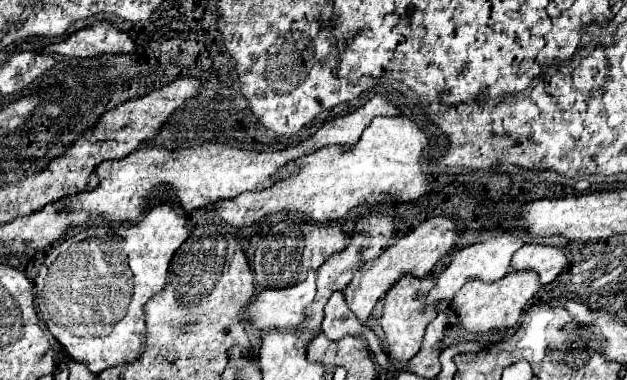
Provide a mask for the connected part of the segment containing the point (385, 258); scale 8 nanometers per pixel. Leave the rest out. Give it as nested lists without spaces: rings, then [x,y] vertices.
[[[434,217],[434,219],[424,221],[412,233],[400,237],[392,247],[384,249],[378,259],[360,265],[360,269],[356,271],[356,275],[352,277],[348,287],[342,291],[348,309],[364,323],[370,317],[370,313],[372,313],[374,305],[378,303],[378,299],[382,299],[394,287],[394,283],[400,277],[404,277],[404,275],[426,277],[426,273],[430,273],[430,269],[440,261],[440,257],[450,253],[450,249],[454,247],[458,237],[460,237],[460,233],[454,229],[452,219]]]

